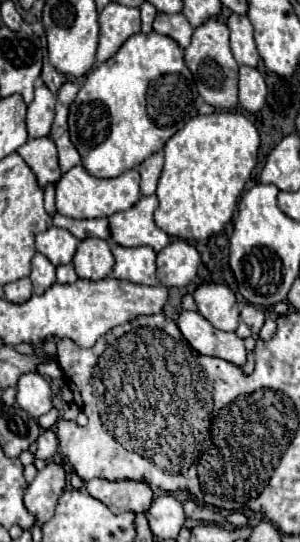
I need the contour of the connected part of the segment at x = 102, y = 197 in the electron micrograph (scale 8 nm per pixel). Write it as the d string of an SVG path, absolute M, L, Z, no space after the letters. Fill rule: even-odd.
M76 165L68 173L62 175L60 183L56 185L56 209L58 213L74 219L98 219L110 217L118 211L126 211L138 203L142 197L140 193L140 173L138 169L130 169L116 179L98 179L90 177L82 165Z

